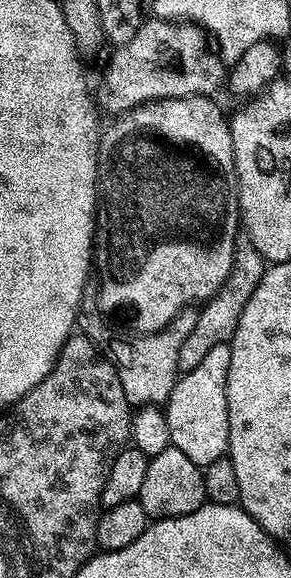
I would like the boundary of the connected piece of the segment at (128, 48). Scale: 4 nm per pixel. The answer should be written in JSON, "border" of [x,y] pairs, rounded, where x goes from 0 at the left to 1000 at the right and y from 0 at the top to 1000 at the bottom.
{"border":[[[509,31],[485,50],[471,50],[457,71],[405,76],[385,88],[395,90],[368,109],[368,185],[392,196],[454,192],[529,171],[735,166],[735,157],[770,149],[784,126],[687,48],[570,33]]]}

